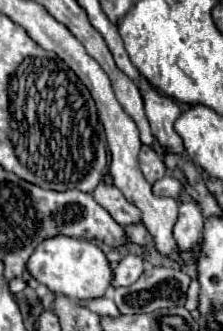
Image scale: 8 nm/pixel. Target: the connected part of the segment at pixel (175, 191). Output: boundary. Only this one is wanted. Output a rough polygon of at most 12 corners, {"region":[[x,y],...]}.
{"region":[[166,174],[152,184],[156,196],[176,198],[180,194],[180,182]]}

